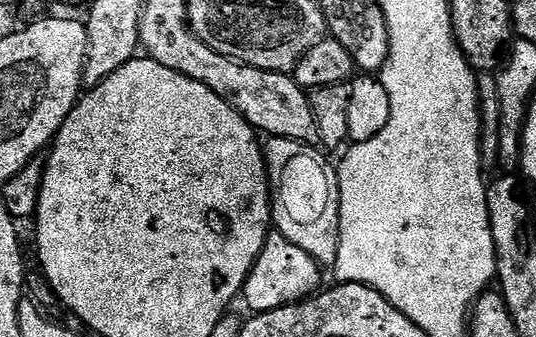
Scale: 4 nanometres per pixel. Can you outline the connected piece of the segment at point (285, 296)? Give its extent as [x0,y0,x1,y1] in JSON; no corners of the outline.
[242,233,322,312]

